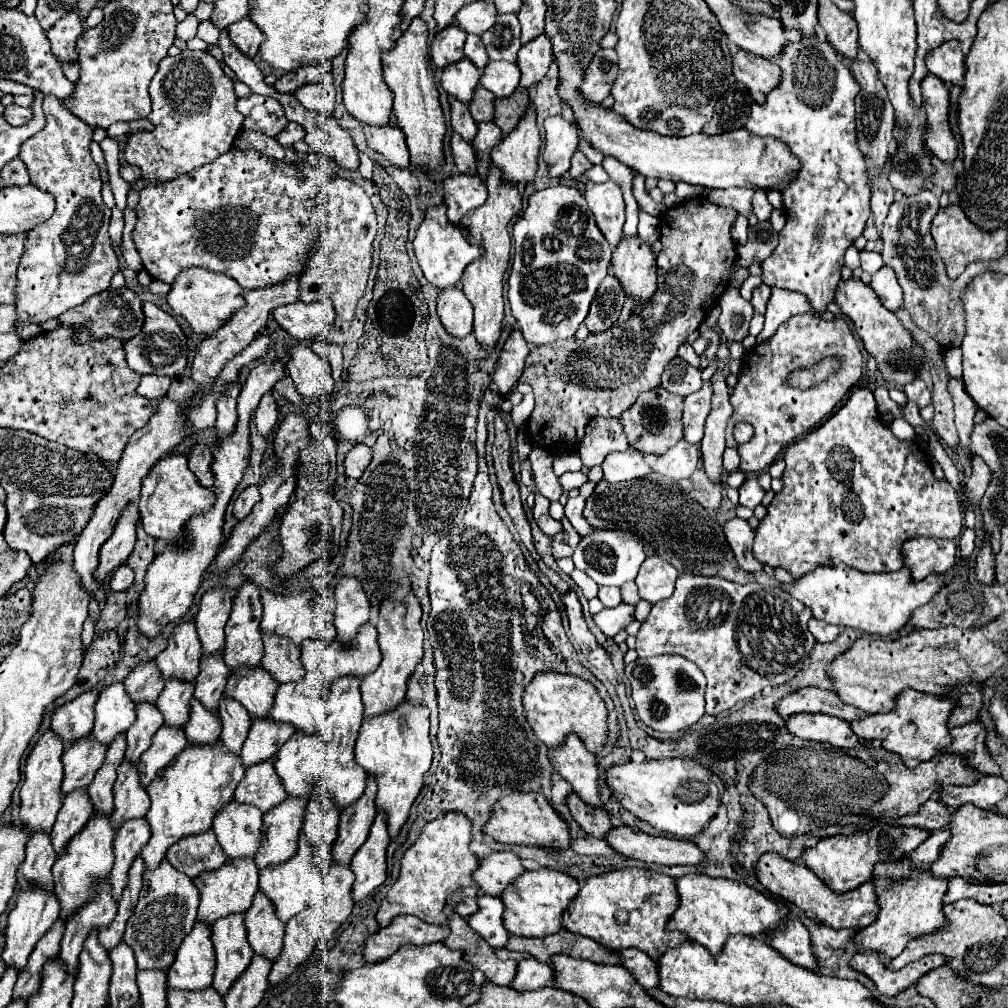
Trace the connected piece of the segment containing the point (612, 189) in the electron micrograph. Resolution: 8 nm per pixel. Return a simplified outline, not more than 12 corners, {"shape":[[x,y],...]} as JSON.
{"shape":[[611,180],[587,182],[583,196],[599,230],[617,248],[625,202]]}

